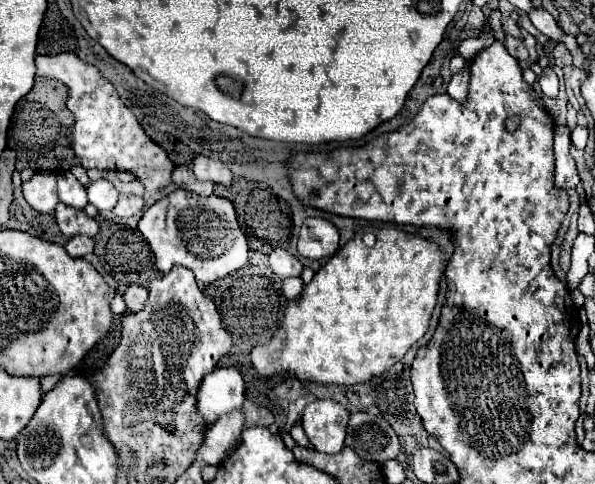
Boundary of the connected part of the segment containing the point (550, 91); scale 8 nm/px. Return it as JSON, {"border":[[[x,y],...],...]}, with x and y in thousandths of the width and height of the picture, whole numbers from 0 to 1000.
{"border":[[[924,138],[913,143],[911,155],[904,163],[913,196],[933,205],[939,188],[939,165],[934,151]]]}

